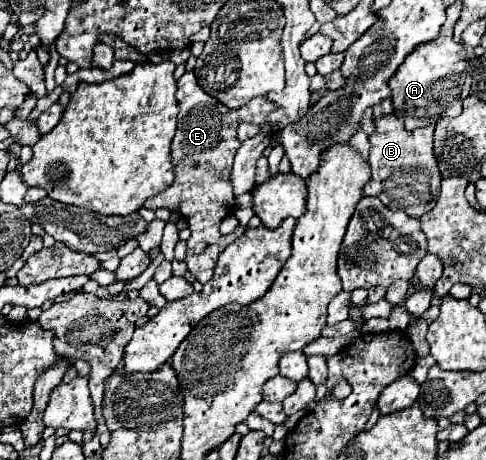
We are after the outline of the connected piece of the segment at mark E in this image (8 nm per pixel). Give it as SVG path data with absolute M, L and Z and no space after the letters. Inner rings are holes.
M187 71L179 81L177 81L177 103L179 103L179 125L177 133L171 143L171 159L173 159L173 171L175 171L175 183L161 191L159 195L149 199L149 205L145 201L147 209L169 209L181 213L191 229L191 239L189 249L187 249L187 267L191 275L199 283L207 283L213 277L213 269L217 263L217 257L221 251L231 243L231 241L219 241L217 233L221 221L235 209L235 197L231 191L231 165L235 151L239 149L239 139L237 139L237 127L241 121L249 123L259 123L263 125L267 121L267 113L273 109L273 103L265 97L257 97L249 101L245 107L249 109L227 109L219 101L215 101L211 95L207 95L199 83L193 71Z

